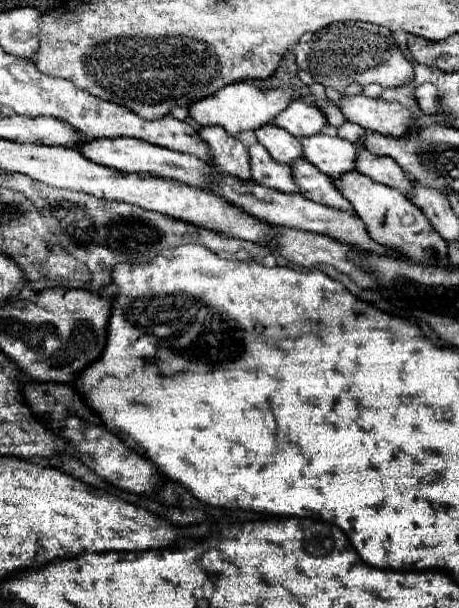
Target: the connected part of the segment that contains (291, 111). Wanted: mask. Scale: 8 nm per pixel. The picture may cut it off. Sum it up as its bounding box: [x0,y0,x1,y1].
[273,101,327,137]

